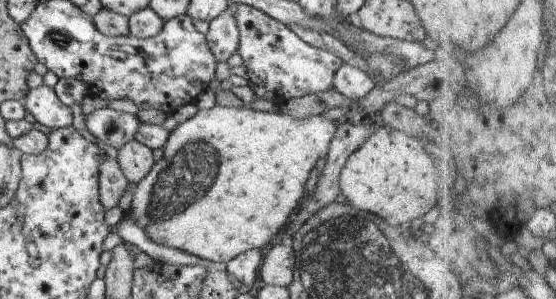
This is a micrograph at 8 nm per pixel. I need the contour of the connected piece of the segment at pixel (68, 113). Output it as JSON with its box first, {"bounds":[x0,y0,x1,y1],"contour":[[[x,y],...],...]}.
{"bounds":[22,85,72,129],"contour":[[[41,85],[31,88],[22,100],[25,110],[48,128],[57,129],[72,124],[72,110],[68,108],[53,88]]]}

